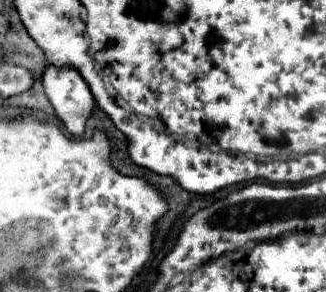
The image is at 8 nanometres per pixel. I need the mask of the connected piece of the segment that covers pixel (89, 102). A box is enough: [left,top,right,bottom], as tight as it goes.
[41,65,95,137]

